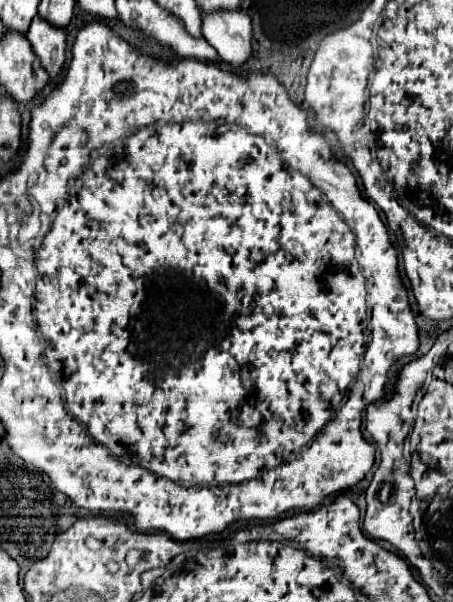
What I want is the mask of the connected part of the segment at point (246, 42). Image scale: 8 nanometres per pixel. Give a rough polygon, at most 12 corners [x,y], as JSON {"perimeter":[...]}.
{"perimeter":[[240,10],[202,14],[202,36],[236,70],[252,54]]}

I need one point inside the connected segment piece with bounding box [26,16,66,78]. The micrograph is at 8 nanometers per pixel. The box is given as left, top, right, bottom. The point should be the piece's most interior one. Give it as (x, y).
(48, 42)

